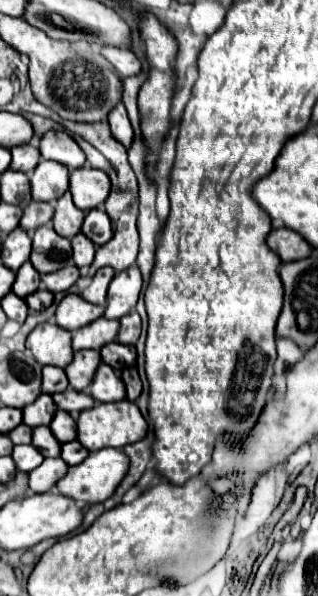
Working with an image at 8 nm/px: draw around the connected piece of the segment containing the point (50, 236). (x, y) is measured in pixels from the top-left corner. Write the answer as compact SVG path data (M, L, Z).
M45 224L35 230L31 264L39 274L61 270L71 262L71 242L59 236L51 224Z

